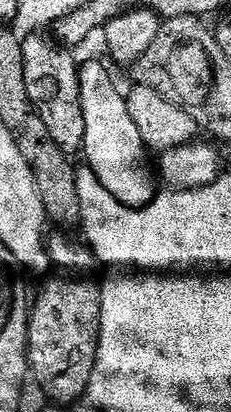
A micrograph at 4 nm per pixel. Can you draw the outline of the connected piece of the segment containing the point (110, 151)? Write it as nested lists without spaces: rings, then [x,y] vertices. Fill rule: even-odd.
[[[89,62],[80,67],[81,72],[81,103],[83,104],[83,120],[87,120],[87,132],[85,133],[85,145],[83,155],[87,161],[88,169],[95,172],[95,176],[119,200],[124,206],[145,206],[152,202],[159,193],[159,178],[149,167],[150,155],[143,139],[139,136],[139,128],[135,128],[135,120],[131,120],[131,112],[126,95],[121,94],[113,74],[101,62]]]

